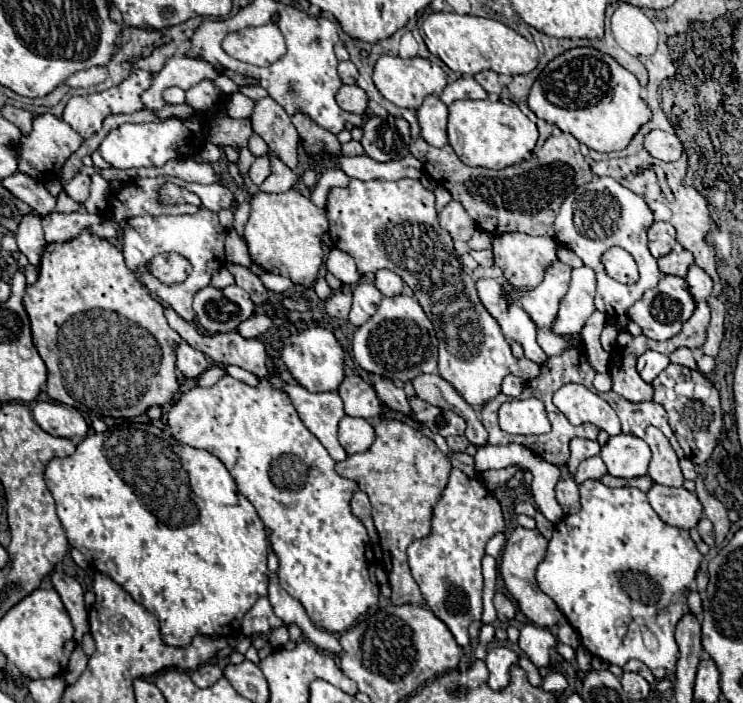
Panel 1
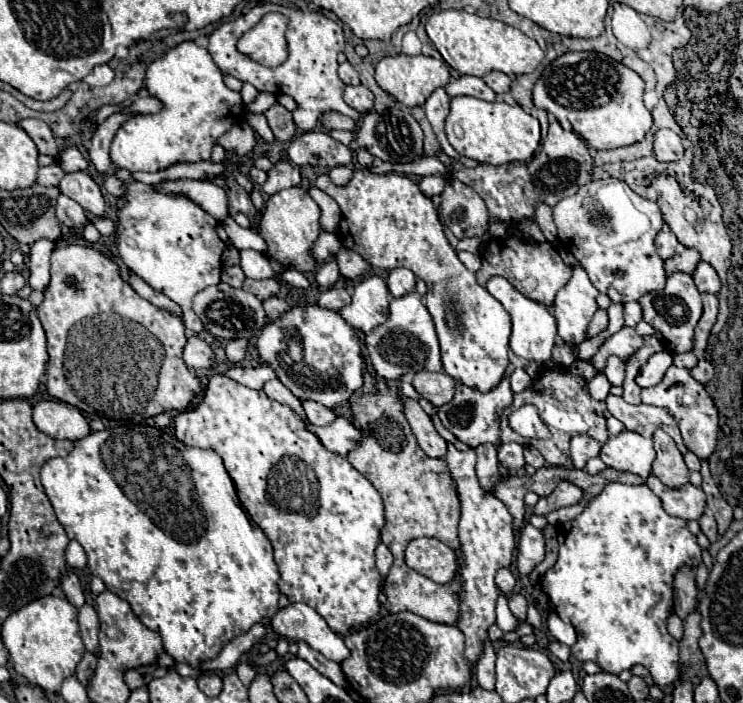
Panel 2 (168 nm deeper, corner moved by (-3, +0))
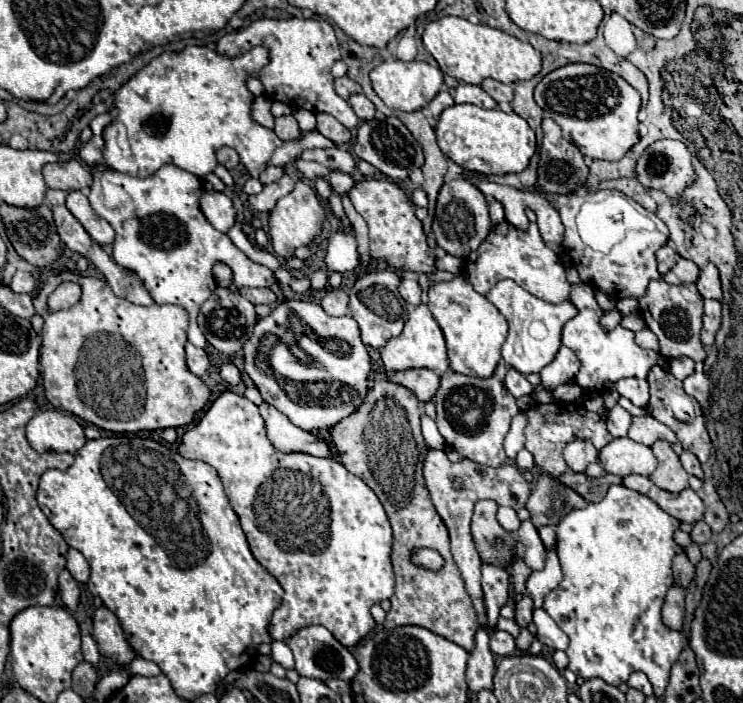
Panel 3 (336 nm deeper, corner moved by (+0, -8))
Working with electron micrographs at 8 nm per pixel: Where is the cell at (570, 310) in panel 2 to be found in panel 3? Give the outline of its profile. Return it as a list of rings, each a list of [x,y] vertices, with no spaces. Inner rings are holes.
[[[576,285],[576,289],[570,291],[572,303],[580,309],[580,313],[568,321],[562,333],[562,345],[570,347],[578,359],[580,359],[580,371],[574,377],[574,383],[580,385],[586,393],[604,393],[606,383],[616,383],[624,377],[638,377],[646,379],[650,369],[656,365],[658,353],[646,351],[636,345],[634,333],[624,329],[622,325],[614,327],[612,331],[606,331],[600,325],[600,317],[606,315],[604,309],[594,299],[594,289],[590,285]]]

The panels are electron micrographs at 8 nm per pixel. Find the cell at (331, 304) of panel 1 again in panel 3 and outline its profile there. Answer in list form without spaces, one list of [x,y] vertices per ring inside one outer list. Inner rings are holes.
[[[330,289],[322,297],[322,309],[328,315],[346,315],[348,313],[348,295],[342,289]]]

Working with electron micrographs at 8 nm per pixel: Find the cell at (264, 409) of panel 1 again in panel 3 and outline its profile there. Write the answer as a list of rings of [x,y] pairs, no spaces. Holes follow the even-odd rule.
[[[224,391],[210,405],[200,423],[186,431],[178,453],[186,459],[204,461],[218,471],[252,555],[284,589],[282,605],[274,611],[270,621],[270,635],[276,641],[288,641],[302,627],[324,625],[344,647],[356,647],[356,643],[376,627],[370,607],[390,599],[394,593],[394,571],[390,563],[392,529],[384,507],[362,479],[352,475],[336,459],[280,453],[264,433],[264,419],[258,407],[232,391]]]

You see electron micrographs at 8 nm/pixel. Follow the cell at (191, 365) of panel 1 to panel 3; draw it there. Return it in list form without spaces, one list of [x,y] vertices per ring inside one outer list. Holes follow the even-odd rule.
[[[186,343],[186,363],[188,363],[188,369],[198,377],[204,377],[210,367],[208,353],[204,349],[194,347],[192,343]]]

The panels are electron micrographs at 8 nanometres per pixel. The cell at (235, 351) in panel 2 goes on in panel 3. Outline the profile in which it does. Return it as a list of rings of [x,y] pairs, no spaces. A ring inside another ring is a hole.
[[[226,363],[220,367],[220,375],[222,379],[228,383],[228,385],[238,385],[240,383],[240,371],[236,369],[236,365],[232,363]]]

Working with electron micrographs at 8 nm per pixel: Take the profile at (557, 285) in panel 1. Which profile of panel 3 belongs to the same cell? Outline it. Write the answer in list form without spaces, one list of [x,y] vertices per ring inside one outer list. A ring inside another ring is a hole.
[[[502,221],[500,225],[492,227],[492,231],[480,243],[480,247],[464,259],[462,273],[480,295],[486,295],[498,283],[498,279],[512,279],[522,289],[548,303],[560,303],[564,301],[564,297],[570,295],[570,285],[566,281],[560,257],[544,245],[536,225],[532,223],[526,231],[520,231],[508,221]]]

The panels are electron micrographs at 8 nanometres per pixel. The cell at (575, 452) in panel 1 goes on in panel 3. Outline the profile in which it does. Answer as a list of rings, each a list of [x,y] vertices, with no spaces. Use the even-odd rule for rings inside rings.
[[[576,439],[566,443],[564,447],[564,459],[568,463],[568,467],[576,473],[584,473],[586,467],[594,461],[598,461],[598,451],[590,441],[584,439]]]

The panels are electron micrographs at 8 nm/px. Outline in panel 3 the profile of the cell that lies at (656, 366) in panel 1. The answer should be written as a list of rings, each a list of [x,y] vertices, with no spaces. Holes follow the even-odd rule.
[[[636,377],[622,379],[620,383],[614,385],[614,389],[616,389],[622,397],[630,399],[630,401],[632,401],[634,405],[638,405],[638,407],[648,405],[650,393],[648,393],[648,381],[646,381],[646,379],[644,379],[644,381],[640,381],[640,379],[636,379]]]

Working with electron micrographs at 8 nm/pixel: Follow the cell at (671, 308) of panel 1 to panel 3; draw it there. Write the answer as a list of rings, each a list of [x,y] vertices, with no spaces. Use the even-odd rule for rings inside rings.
[[[662,279],[650,281],[648,291],[644,297],[638,299],[640,315],[646,321],[648,329],[658,337],[660,341],[660,355],[666,359],[678,359],[678,357],[690,357],[694,361],[704,361],[706,351],[700,341],[700,329],[702,329],[702,297],[696,289],[696,285],[670,285]]]

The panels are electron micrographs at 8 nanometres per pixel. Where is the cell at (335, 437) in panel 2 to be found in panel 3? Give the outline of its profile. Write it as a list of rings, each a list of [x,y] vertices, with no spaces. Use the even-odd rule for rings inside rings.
[[[260,405],[260,415],[266,423],[266,435],[268,441],[282,453],[308,453],[314,457],[328,457],[330,449],[312,433],[292,425],[284,413],[278,409],[272,409],[272,405]]]

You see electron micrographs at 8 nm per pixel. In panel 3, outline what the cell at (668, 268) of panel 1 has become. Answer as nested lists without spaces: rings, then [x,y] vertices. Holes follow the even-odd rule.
[[[678,259],[678,263],[662,279],[672,285],[682,285],[682,283],[696,283],[698,275],[700,275],[700,269],[694,261]]]

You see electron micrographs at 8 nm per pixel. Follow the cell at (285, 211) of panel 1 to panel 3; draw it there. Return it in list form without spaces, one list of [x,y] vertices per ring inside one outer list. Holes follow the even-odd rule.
[[[298,181],[294,191],[288,193],[286,197],[278,199],[276,207],[272,209],[270,217],[268,217],[268,225],[270,225],[270,243],[276,255],[288,259],[294,255],[296,247],[302,245],[310,245],[324,229],[324,221],[326,221],[326,207],[322,205],[318,193],[304,181]]]

